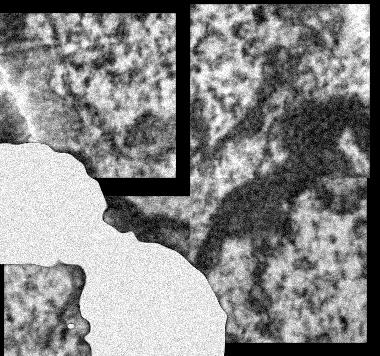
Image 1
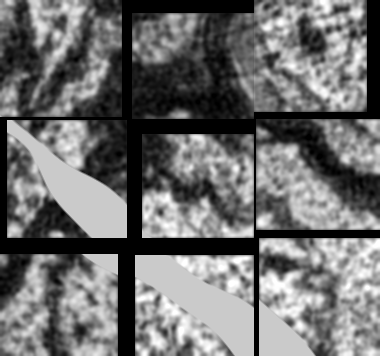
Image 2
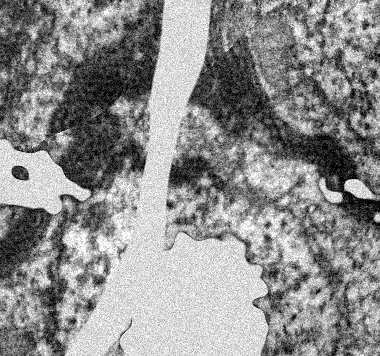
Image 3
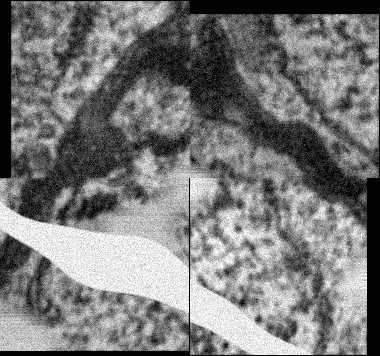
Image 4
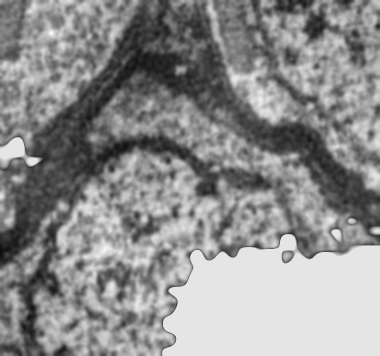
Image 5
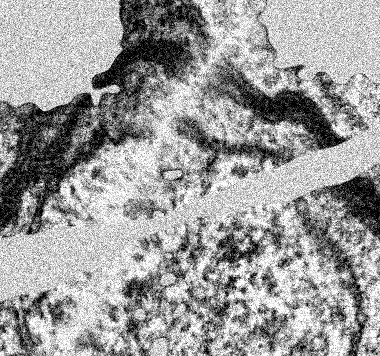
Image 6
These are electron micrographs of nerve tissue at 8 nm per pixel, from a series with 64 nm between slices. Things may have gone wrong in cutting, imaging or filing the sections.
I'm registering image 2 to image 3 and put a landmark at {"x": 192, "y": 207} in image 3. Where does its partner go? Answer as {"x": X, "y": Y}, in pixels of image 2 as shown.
{"x": 195, "y": 215}

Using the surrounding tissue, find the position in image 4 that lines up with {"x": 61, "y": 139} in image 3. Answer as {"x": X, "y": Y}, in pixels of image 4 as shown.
{"x": 77, "y": 137}

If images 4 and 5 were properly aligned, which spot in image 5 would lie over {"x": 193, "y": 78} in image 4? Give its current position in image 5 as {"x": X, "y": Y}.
{"x": 187, "y": 82}

